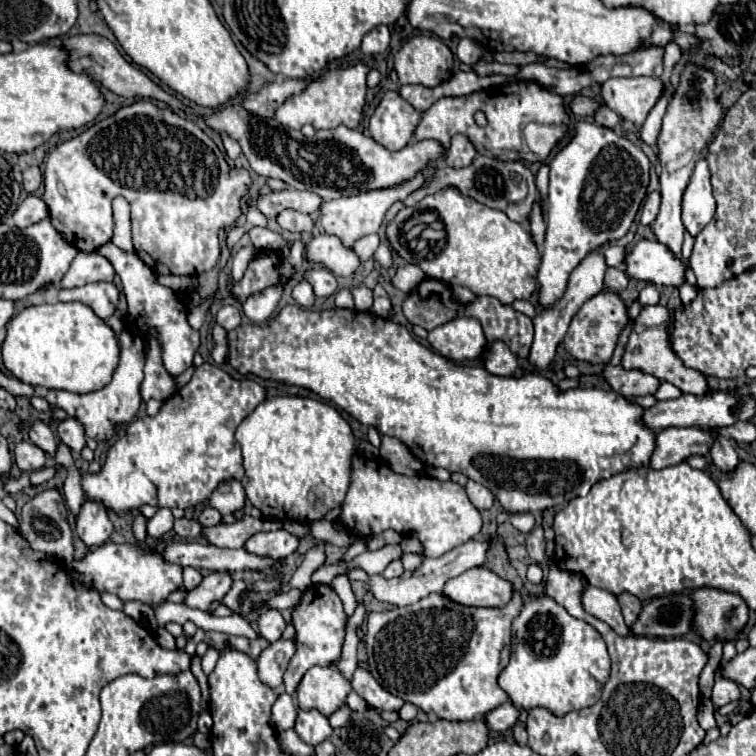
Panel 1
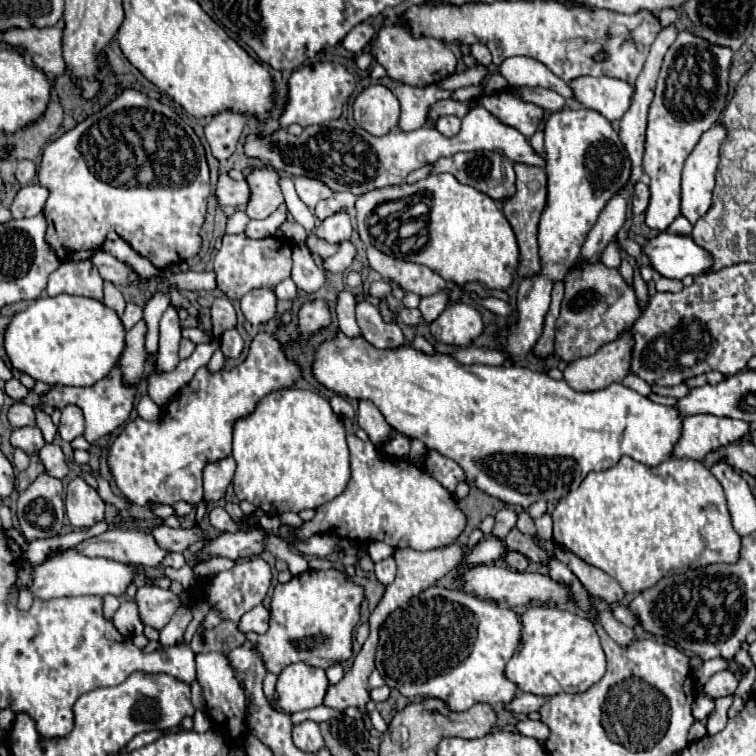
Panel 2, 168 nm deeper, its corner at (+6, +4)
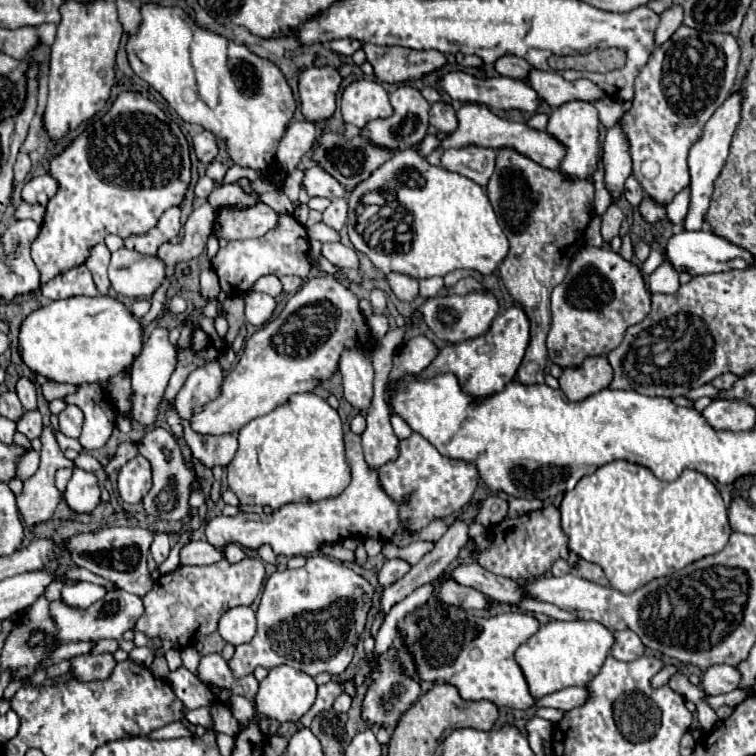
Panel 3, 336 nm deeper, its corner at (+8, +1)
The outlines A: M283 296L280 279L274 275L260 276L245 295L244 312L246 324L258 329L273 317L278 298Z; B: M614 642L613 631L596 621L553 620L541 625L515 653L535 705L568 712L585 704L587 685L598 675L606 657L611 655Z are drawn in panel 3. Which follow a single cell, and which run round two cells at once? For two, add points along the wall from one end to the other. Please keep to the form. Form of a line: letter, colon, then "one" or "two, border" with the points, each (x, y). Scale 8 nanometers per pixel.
A: two, border (247, 294), (261, 291), (277, 299)
B: two, border (586, 686), (563, 687), (535, 701)

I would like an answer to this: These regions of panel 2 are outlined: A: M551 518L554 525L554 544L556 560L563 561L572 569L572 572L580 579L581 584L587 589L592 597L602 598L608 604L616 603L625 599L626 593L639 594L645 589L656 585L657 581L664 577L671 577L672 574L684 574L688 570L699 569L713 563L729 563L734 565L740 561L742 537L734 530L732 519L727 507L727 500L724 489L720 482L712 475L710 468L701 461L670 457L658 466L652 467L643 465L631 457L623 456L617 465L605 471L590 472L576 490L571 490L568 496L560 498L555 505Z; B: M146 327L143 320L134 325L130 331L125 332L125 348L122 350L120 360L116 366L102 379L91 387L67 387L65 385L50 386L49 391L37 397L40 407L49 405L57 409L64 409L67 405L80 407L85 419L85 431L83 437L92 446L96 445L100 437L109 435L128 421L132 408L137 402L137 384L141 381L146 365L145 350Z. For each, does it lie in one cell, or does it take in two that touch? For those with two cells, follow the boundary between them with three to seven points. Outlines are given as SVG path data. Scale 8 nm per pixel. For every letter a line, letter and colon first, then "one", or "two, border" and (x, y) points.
A: two, border (555, 545), (557, 544), (561, 548), (569, 550), (588, 564), (601, 568), (626, 592)
B: two, border (118, 363), (123, 379), (127, 383), (136, 385)

